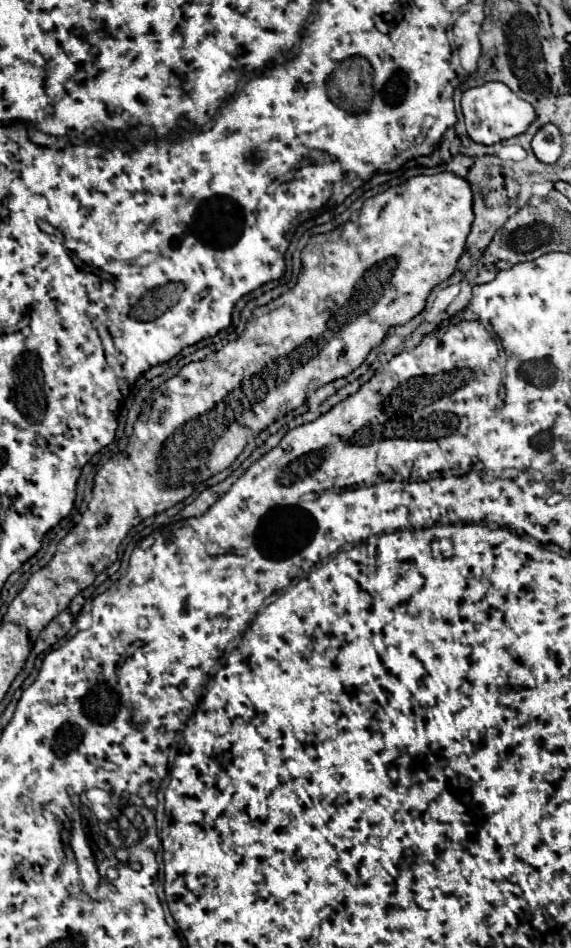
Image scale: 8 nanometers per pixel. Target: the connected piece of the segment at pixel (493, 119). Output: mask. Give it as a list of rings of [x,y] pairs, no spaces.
[[[486,82],[484,86],[466,90],[462,96],[462,114],[466,118],[468,136],[474,142],[486,144],[486,146],[492,146],[496,142],[502,142],[506,138],[522,134],[528,128],[528,124],[536,118],[534,108],[526,100],[520,100],[502,82]]]

